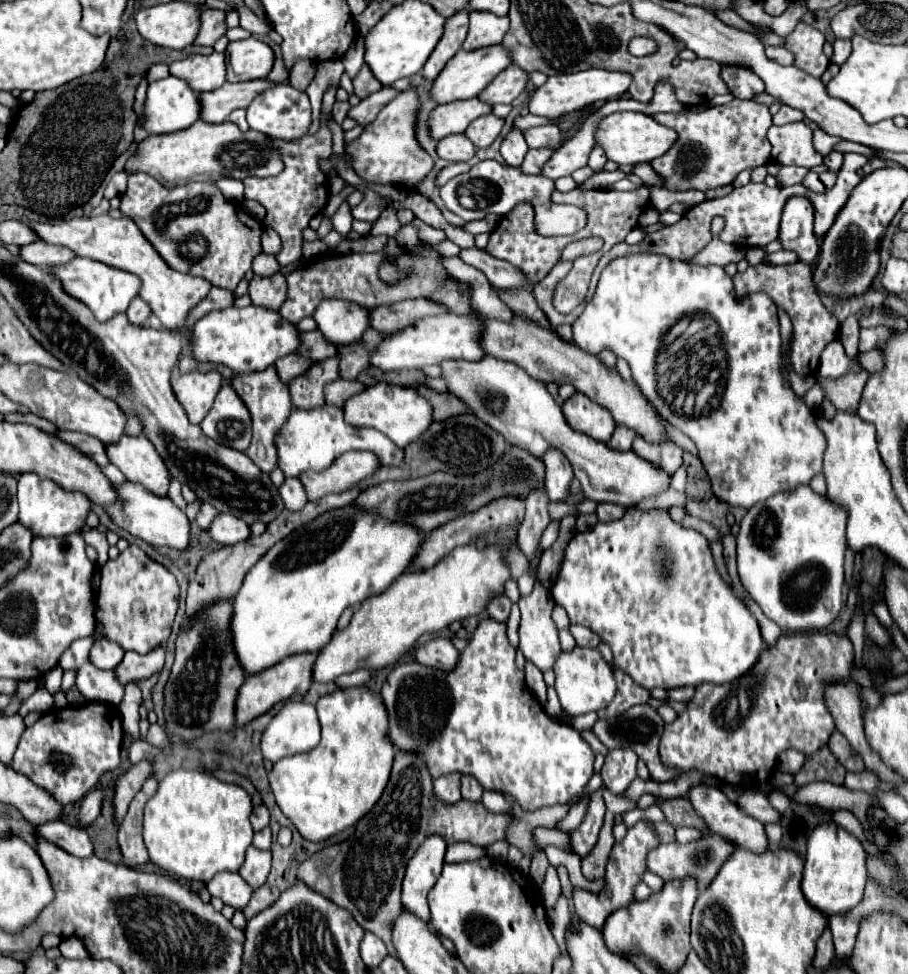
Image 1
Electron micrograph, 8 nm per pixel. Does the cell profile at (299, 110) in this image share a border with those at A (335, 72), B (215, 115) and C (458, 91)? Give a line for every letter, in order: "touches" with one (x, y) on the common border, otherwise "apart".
A: touches (311, 111)
B: touches (259, 93)
C: apart

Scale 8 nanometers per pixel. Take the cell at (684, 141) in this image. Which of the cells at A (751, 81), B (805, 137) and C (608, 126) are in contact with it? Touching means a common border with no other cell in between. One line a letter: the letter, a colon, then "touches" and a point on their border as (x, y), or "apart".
A: touches (743, 98)
B: touches (769, 142)
C: touches (666, 126)

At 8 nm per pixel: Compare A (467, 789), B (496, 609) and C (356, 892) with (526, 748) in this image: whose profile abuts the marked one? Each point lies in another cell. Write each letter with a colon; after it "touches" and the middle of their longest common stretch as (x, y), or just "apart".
A: touches (475, 779)
B: touches (495, 619)
C: touches (420, 758)

